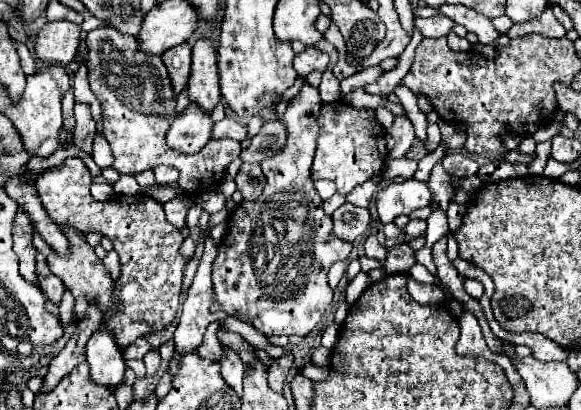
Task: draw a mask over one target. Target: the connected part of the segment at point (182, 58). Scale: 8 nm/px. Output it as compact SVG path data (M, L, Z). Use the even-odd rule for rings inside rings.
M184 42L180 46L174 46L172 50L166 50L162 54L162 60L170 72L172 78L172 86L176 88L176 96L180 94L180 90L186 86L188 76L190 76L190 44Z

